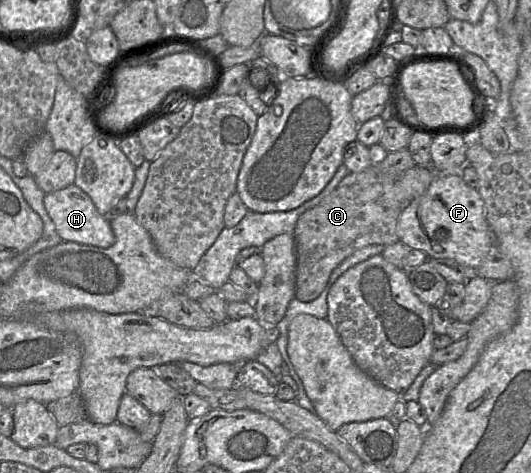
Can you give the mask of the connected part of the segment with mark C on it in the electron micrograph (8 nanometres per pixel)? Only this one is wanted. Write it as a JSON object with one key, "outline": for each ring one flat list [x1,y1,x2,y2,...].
{"outline":[[408,149,390,152,379,164,371,164,361,172,350,172,318,205,300,215,293,231,297,254,295,297,302,302,315,300,326,287,332,271,357,249,367,245,389,245,399,241,397,222,401,207,384,207,378,200,384,188,390,188,407,170,416,166]]}

